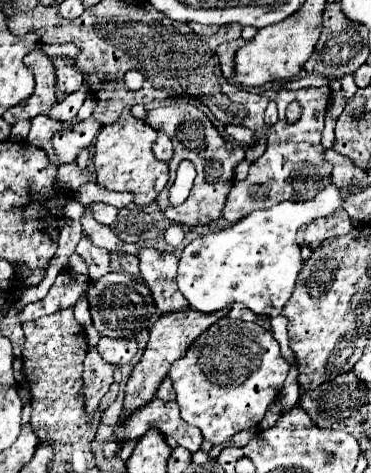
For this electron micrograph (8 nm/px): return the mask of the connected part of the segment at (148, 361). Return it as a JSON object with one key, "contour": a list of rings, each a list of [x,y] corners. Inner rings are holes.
{"contour":[[[185,309],[179,313],[167,313],[163,315],[153,327],[151,327],[151,335],[149,335],[149,343],[143,351],[143,357],[139,359],[139,363],[133,367],[129,381],[125,385],[125,401],[123,401],[123,417],[129,417],[131,413],[135,413],[137,409],[145,407],[157,393],[157,387],[163,383],[163,379],[169,373],[169,367],[181,359],[185,355],[185,351],[189,349],[189,345],[203,333],[209,329],[209,325],[213,325],[217,319],[225,317],[227,311],[219,311],[219,313],[199,313],[195,309]]]}

